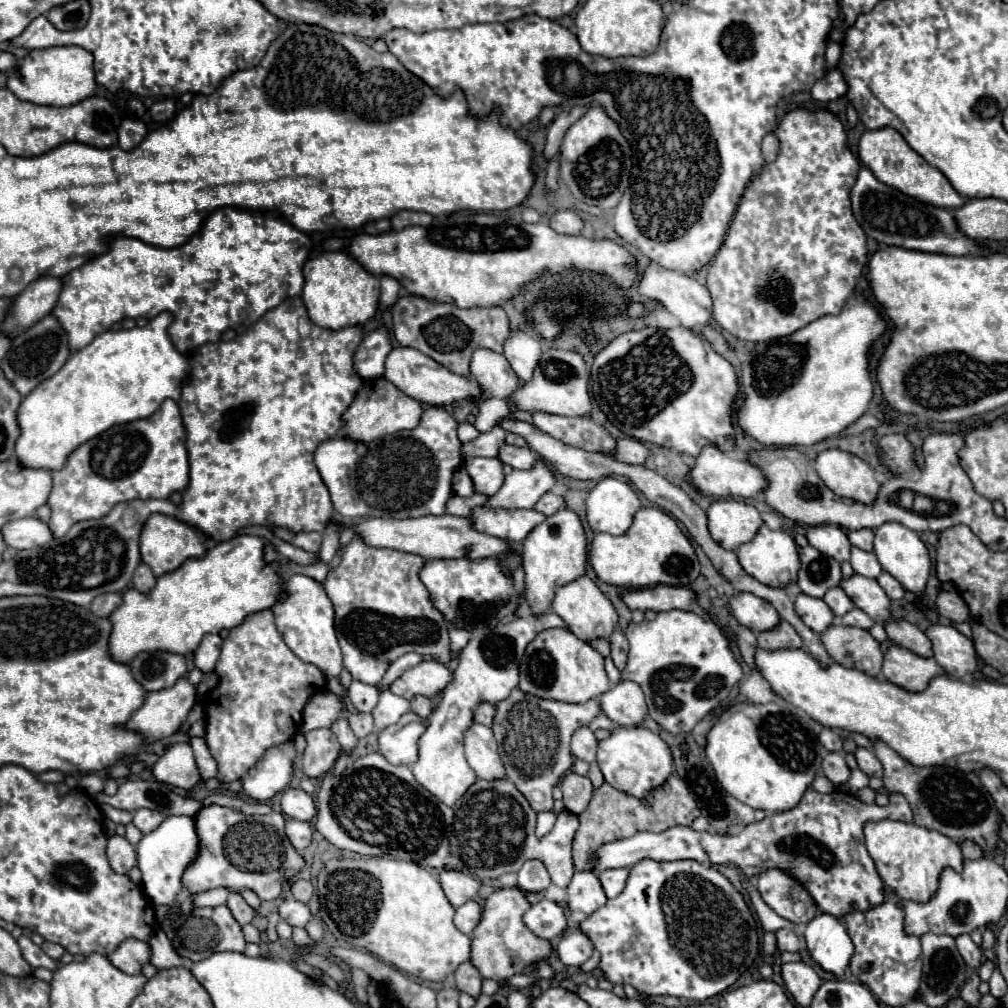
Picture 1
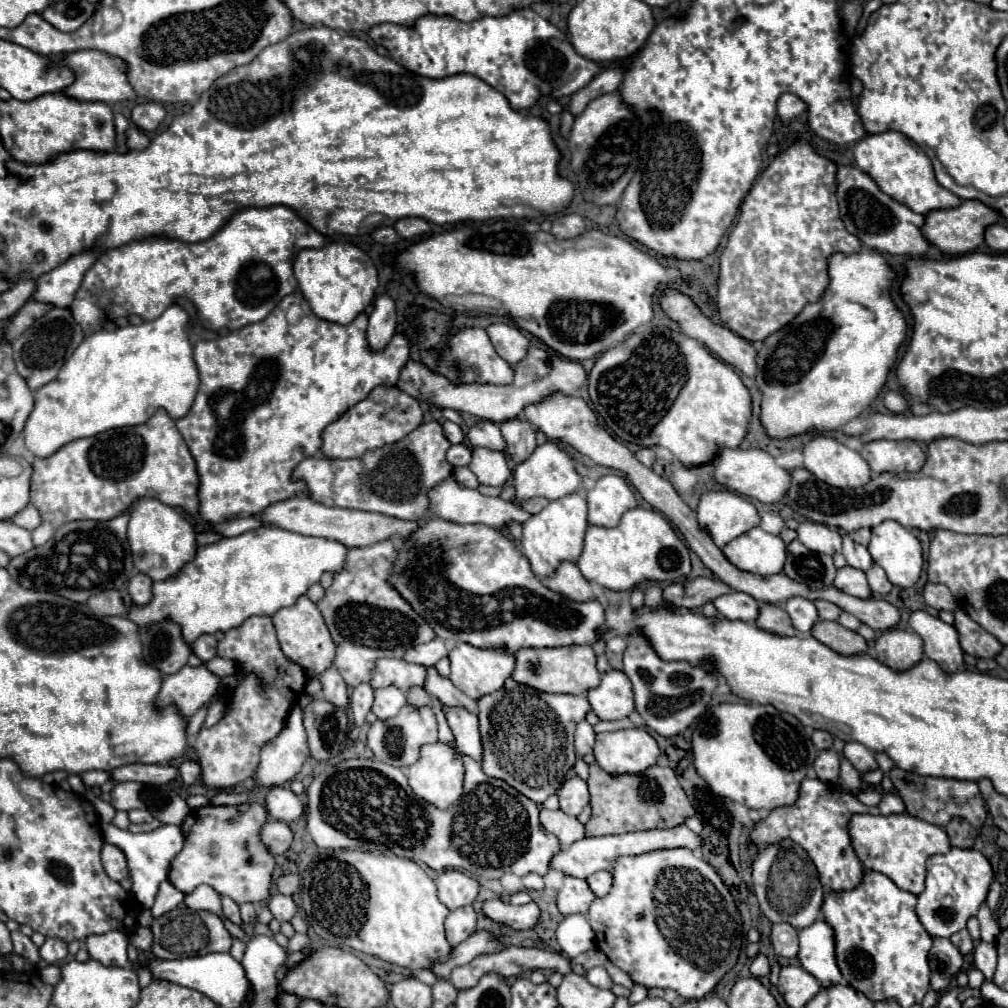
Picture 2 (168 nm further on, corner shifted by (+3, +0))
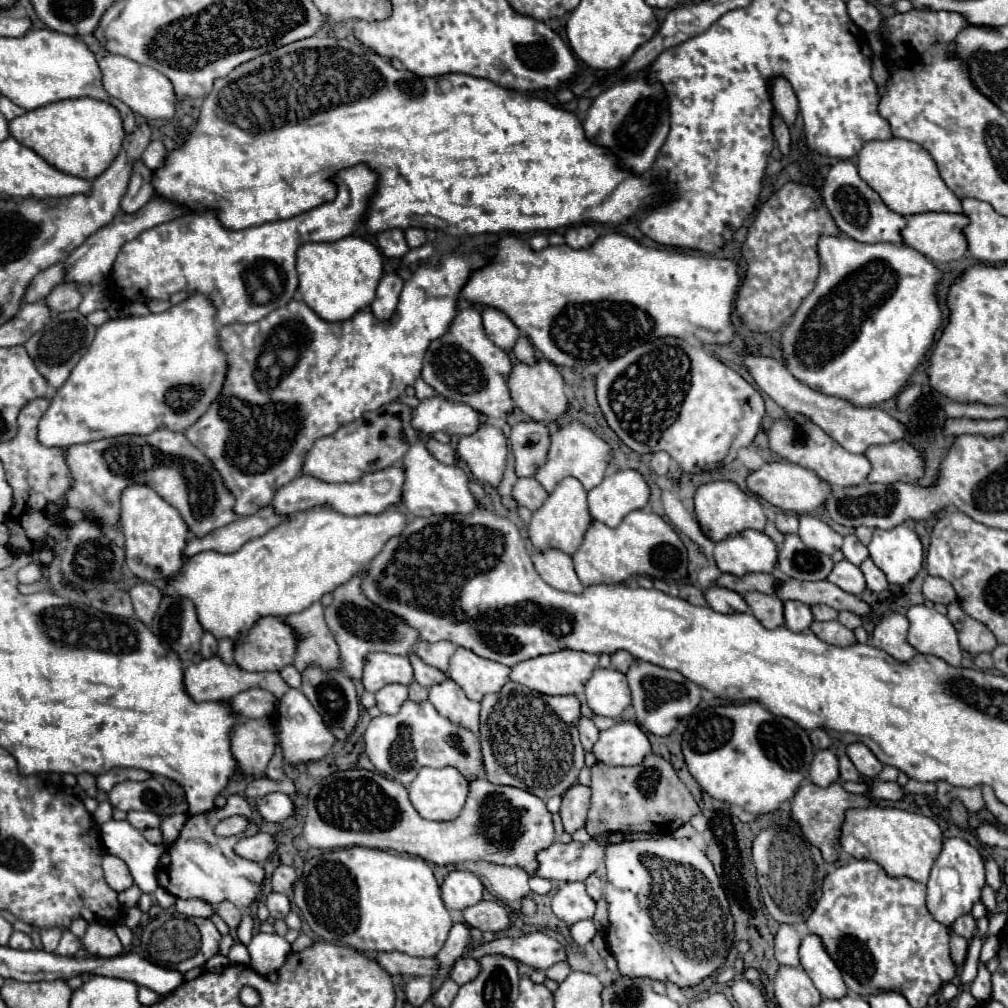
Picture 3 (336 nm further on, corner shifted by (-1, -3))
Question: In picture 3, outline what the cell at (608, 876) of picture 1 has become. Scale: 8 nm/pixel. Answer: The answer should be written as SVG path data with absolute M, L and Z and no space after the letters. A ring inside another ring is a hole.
M591 874L587 880L585 880L585 886L587 886L587 894L595 900L595 902L599 902L601 900L601 896L603 896L603 880L597 876L597 874Z

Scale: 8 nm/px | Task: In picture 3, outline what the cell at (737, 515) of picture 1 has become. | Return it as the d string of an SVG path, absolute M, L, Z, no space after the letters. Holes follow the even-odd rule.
M711 482L697 488L695 494L695 514L697 522L707 538L713 542L721 542L723 538L733 538L743 530L763 530L765 528L765 514L761 504L755 496L739 490L733 482Z

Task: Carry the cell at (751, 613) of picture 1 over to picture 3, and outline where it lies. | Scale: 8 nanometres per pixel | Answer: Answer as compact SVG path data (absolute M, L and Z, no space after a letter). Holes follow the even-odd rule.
M709 586L705 590L705 598L709 602L709 606L715 610L715 612L721 612L721 614L741 614L741 612L747 612L747 602L743 602L743 596L733 592L733 590L727 590L727 588L719 588L719 586Z

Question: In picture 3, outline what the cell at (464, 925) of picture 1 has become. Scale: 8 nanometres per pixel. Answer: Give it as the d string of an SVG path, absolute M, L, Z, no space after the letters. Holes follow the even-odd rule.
M455 922L451 932L449 932L449 938L445 942L445 946L441 948L441 952L437 954L437 960L439 960L439 972L437 972L437 978L431 980L433 984L433 990L439 988L439 984L449 976L449 970L451 966L455 964L455 960L459 956L463 956L473 944L473 938L471 938L471 926L467 926L467 922Z

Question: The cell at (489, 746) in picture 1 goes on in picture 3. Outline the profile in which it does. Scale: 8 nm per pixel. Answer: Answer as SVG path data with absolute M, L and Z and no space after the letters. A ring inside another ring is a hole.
M451 678L429 688L429 702L447 720L479 732L479 702L469 700Z

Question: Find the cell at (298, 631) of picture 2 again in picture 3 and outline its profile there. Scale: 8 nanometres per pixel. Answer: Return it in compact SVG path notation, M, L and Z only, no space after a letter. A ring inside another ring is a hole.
M267 616L261 618L249 632L241 634L235 642L235 664L241 670L251 672L281 672L285 666L293 664L295 660L295 646L299 644L299 638L295 638L295 630L283 622L279 616Z

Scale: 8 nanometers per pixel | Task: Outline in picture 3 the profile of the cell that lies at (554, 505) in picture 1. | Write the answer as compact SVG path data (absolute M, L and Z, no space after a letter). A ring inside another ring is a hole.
M519 478L513 488L513 498L519 502L519 506L525 506L535 512L547 500L547 492L535 478Z

